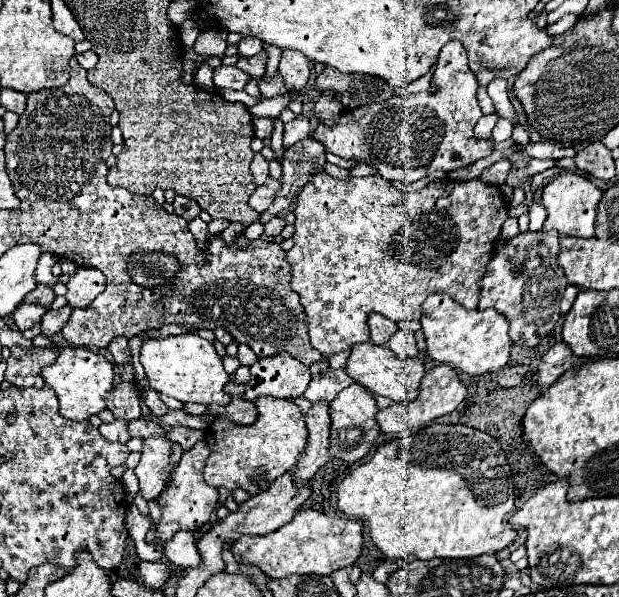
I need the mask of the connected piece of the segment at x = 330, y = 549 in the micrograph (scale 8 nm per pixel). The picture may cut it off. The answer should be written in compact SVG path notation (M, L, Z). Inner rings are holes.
M300 509L292 521L268 535L242 535L232 543L238 563L260 567L268 577L282 579L288 575L330 575L342 567L352 567L362 551L362 521L332 519L314 509Z

